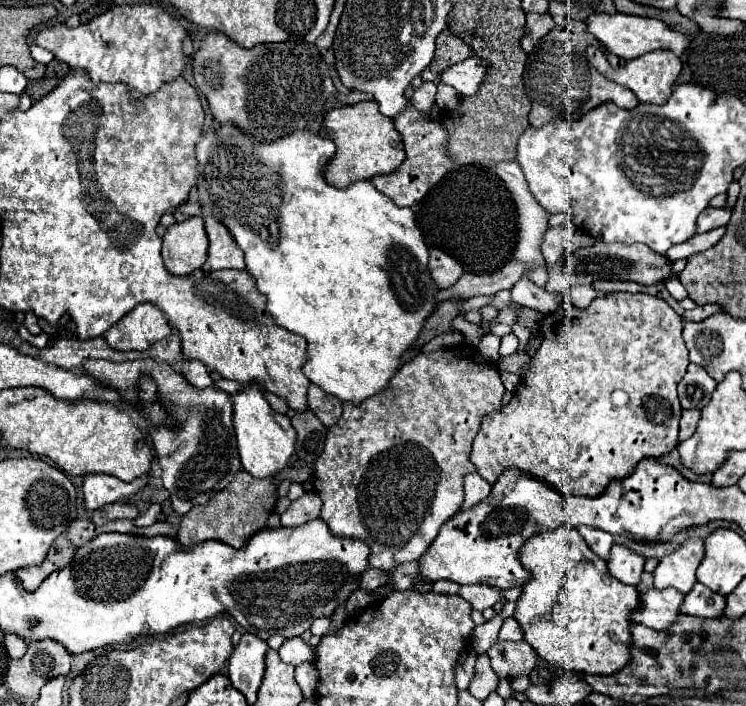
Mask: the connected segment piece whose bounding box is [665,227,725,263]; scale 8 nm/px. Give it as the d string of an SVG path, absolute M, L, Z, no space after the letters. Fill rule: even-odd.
M717 227L717 229L707 231L707 233L703 233L703 235L693 235L689 241L685 241L685 243L675 245L673 249L669 249L669 251L665 253L665 259L673 263L673 261L677 261L677 259L687 259L687 257L691 257L691 255L695 255L695 253L707 251L707 249L711 249L723 235L725 235L725 227Z

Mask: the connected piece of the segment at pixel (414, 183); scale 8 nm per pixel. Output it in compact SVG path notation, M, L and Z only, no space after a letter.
M409 101L409 109L405 109L405 113L401 113L401 117L393 117L395 121L395 129L399 131L399 135L403 137L405 143L405 163L401 163L397 167L397 171L389 173L389 175L377 175L371 179L371 183L389 199L393 199L393 203L397 203L399 207L411 207L415 203L419 203L427 191L431 187L435 187L443 175L453 167L451 157L447 155L447 131L441 123L431 121L427 117L423 117L415 107L413 101Z

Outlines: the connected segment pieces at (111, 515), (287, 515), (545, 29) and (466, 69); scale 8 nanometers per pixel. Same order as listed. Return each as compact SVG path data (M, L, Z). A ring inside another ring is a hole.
M113 503L113 505L105 505L101 509L97 509L91 515L91 521L95 525L105 525L105 521L115 521L115 519L135 519L139 515L135 505L129 503Z
M305 493L303 497L291 501L287 511L281 515L281 525L283 527L297 527L301 523L313 521L313 519L319 517L321 505L323 503L317 497L317 493Z
M529 13L527 15L527 31L525 31L525 37L521 39L521 47L525 49L525 53L531 53L535 43L541 37L545 37L553 27L555 27L555 23L553 23L549 13L543 13L543 15Z
M469 57L453 67L449 67L439 81L455 87L461 95L473 95L479 91L479 85L487 73L487 65L481 61L481 57Z

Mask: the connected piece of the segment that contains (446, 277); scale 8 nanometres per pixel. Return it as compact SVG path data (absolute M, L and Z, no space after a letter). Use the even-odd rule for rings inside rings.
M431 249L429 269L431 269L431 275L433 275L435 283L441 289L453 287L457 283L457 279L463 275L463 267L453 257L449 257L447 253L443 253L439 249Z

